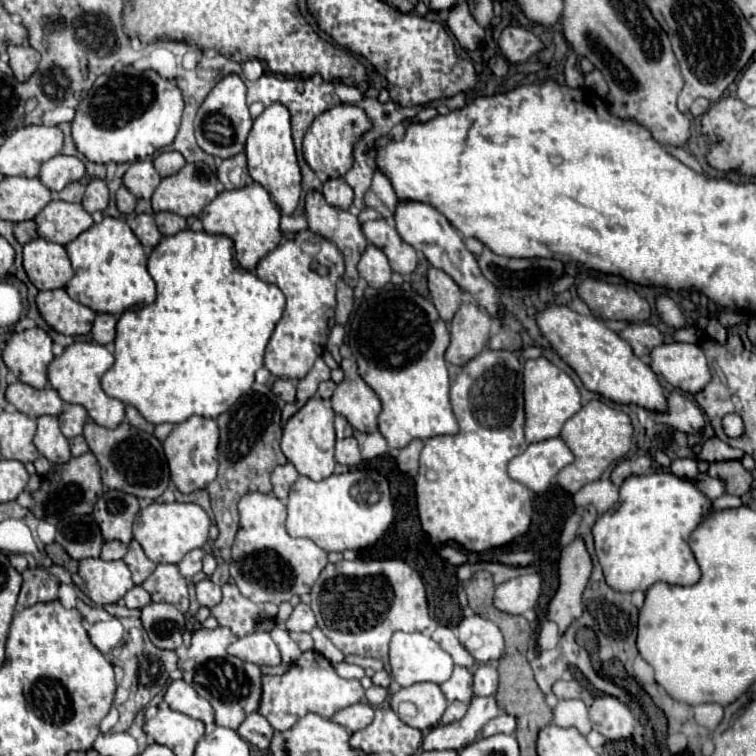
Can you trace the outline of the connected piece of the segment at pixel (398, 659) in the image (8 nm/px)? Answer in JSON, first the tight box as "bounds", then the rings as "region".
{"bounds":[390,631,454,687],"region":[[[396,631],[396,635],[392,635],[390,641],[390,667],[392,667],[392,677],[400,687],[410,687],[414,683],[424,683],[424,681],[432,681],[432,683],[444,683],[450,679],[454,663],[452,657],[428,635],[424,633],[404,633],[404,631]]]}

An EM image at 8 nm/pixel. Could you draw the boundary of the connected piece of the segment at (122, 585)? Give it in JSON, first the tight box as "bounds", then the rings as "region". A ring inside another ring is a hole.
{"bounds":[78,559,134,605],"region":[[[82,559],[78,575],[86,583],[86,595],[98,605],[116,603],[134,587],[130,569],[124,561]]]}

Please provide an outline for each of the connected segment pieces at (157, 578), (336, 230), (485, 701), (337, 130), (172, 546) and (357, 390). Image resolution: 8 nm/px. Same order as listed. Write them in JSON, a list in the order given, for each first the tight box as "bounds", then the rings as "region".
[{"bounds":[142,565,188,613],"region":[[[158,565],[156,571],[142,583],[152,595],[152,601],[174,605],[180,613],[188,609],[188,581],[180,575],[176,565]]]},{"bounds":[306,191,368,287],"region":[[[310,191],[306,195],[306,215],[308,215],[308,229],[326,237],[328,241],[332,241],[340,253],[344,255],[344,263],[346,263],[346,271],[344,271],[344,281],[350,285],[350,287],[356,287],[358,285],[358,271],[356,271],[356,265],[360,261],[360,255],[362,251],[366,249],[368,241],[360,229],[360,221],[356,215],[352,215],[350,211],[344,211],[344,209],[336,209],[332,207],[324,195],[320,191]]]},{"bounds":[422,697,502,751],"region":[[[474,697],[470,701],[468,713],[450,725],[436,725],[432,727],[422,741],[422,749],[424,751],[432,751],[432,749],[464,749],[466,745],[470,745],[472,741],[476,741],[476,737],[480,735],[482,727],[498,717],[502,713],[502,709],[498,707],[496,699],[490,697]]]},{"bounds":[304,103,372,177],"region":[[[340,103],[314,119],[304,137],[304,159],[312,167],[314,173],[322,177],[344,177],[348,169],[354,165],[354,145],[364,137],[364,133],[372,129],[372,123],[366,111],[358,105]]]},{"bounds":[134,503,210,563],"region":[[[150,503],[142,509],[134,523],[134,539],[142,545],[148,559],[154,563],[180,563],[180,559],[208,539],[210,517],[196,503]]]},{"bounds":[332,359,380,433],"region":[[[342,359],[344,381],[334,389],[332,409],[344,415],[356,431],[374,433],[378,431],[380,399],[358,375],[358,367],[352,359]]]}]

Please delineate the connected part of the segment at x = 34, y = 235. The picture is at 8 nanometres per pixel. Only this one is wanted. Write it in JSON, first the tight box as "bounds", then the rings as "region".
{"bounds":[14,221,38,245],"region":[[[20,221],[14,223],[14,237],[20,245],[26,245],[34,239],[38,239],[38,231],[36,231],[36,223],[34,221]]]}

